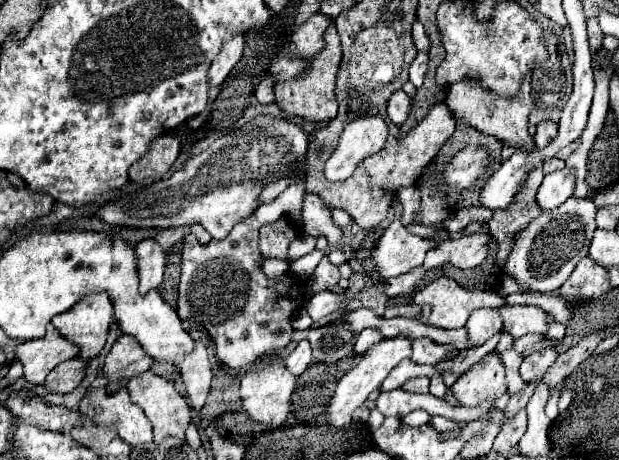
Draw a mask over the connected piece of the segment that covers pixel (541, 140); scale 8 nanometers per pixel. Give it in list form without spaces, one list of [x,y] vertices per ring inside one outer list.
[[[541,121],[541,123],[537,125],[535,145],[541,149],[541,147],[545,147],[547,143],[551,143],[551,141],[557,137],[557,129],[559,129],[557,123],[553,123],[553,121]]]

